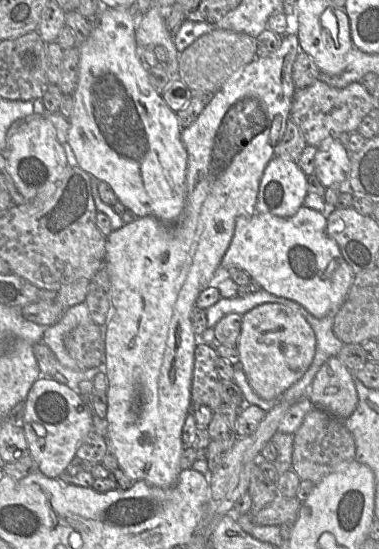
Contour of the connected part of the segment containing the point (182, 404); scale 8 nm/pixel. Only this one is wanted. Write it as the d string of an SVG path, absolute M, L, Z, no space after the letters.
M285 34L281 46L266 57L256 57L252 62L232 74L222 87L216 91L197 119L188 127L181 130L181 140L187 152L186 199L185 207L179 220L168 225L154 216L138 217L131 223L124 224L117 230L112 230L106 239L104 263L110 280L110 308L105 322L105 365L104 372L108 379L108 411L106 420L108 433L106 441L108 450L117 458L119 468L131 482L145 481L146 483L169 488L176 484L181 472L180 459L183 449L182 428L184 421L192 409L191 385L194 367L194 355L197 337L192 329L191 313L196 306L196 300L202 290L209 286L210 281L226 253L235 231L236 219L239 216L252 216L256 213L257 195L264 170L269 161L275 156L275 148L281 142L290 118L291 104L296 92L292 78L293 64L301 51L299 38L296 34Z

